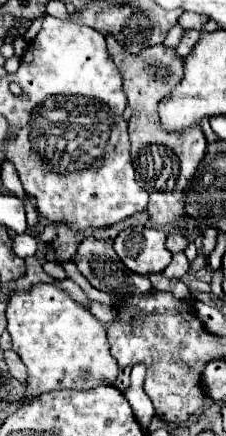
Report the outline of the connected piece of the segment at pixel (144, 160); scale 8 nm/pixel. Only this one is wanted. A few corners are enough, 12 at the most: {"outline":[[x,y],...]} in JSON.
{"outline":[[153,45],[107,51],[133,117],[131,159],[149,223],[195,231],[187,185],[205,157],[201,127],[163,133],[157,103],[181,57]]}

